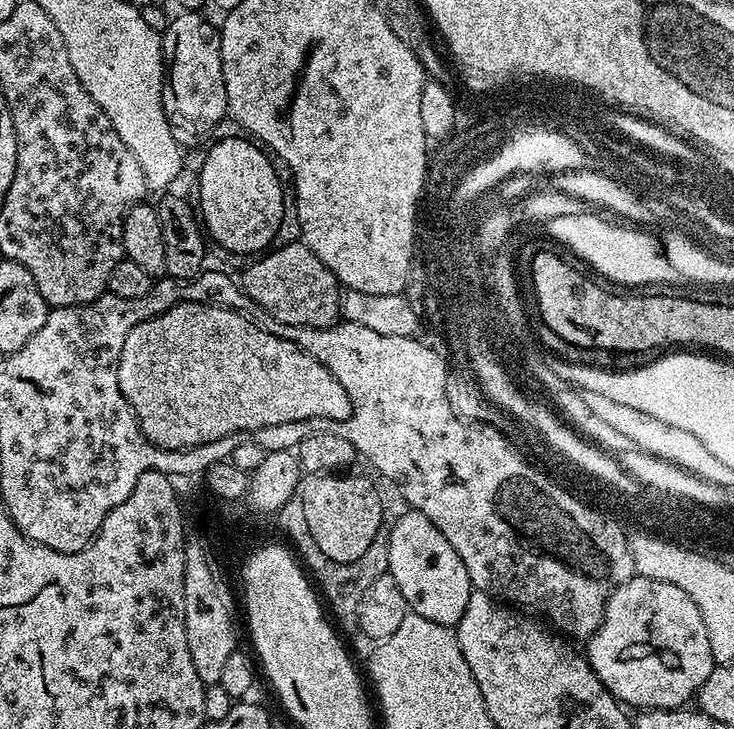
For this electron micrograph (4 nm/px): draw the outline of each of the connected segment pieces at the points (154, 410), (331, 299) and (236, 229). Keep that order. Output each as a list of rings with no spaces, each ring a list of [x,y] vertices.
[[[194,302],[176,304],[170,310],[158,314],[146,322],[138,322],[138,326],[134,326],[134,330],[130,330],[130,334],[126,334],[120,347],[118,386],[122,390],[126,402],[132,407],[132,413],[136,415],[136,421],[144,437],[155,448],[165,448],[171,452],[182,452],[186,448],[202,446],[206,442],[226,438],[226,434],[253,432],[262,426],[278,426],[282,422],[302,422],[303,420],[347,422],[352,419],[352,403],[350,394],[346,394],[346,386],[342,386],[342,382],[338,382],[338,378],[334,378],[334,374],[330,374],[330,370],[326,370],[326,366],[322,366],[322,362],[318,362],[318,358],[314,358],[309,352],[302,350],[298,344],[254,326],[254,322],[250,322],[242,314],[229,308],[219,308],[213,304],[195,304]]]
[[[303,242],[272,248],[267,254],[253,260],[256,261],[245,270],[244,277],[239,277],[238,283],[251,300],[278,318],[278,322],[331,328],[341,319],[342,285]]]
[[[228,136],[225,140],[218,141],[205,154],[204,165],[200,168],[198,212],[207,235],[211,239],[213,236],[226,251],[260,254],[271,245],[274,234],[282,222],[282,186],[278,182],[277,165],[268,161],[269,153],[259,143],[240,136]]]

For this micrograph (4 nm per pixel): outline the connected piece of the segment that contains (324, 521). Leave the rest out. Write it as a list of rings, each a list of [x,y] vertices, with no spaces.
[[[308,474],[298,489],[306,525],[327,558],[338,563],[352,563],[368,551],[378,530],[385,523],[380,492],[364,476],[348,474]]]

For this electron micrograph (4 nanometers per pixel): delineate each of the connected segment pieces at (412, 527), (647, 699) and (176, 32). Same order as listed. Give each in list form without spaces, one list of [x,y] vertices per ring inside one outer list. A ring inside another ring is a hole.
[[[404,510],[388,528],[389,566],[387,575],[398,582],[402,598],[406,598],[409,609],[430,622],[456,626],[463,617],[473,592],[472,580],[468,576],[462,558],[446,542],[442,530],[426,518],[426,514],[415,510]]]
[[[634,574],[626,583],[615,588],[604,607],[599,627],[586,644],[585,659],[608,692],[623,705],[636,706],[638,710],[683,707],[713,677],[712,670],[716,668],[705,623],[689,595],[673,583],[639,574]]]
[[[181,11],[168,21],[168,28],[162,33],[162,47],[170,54],[166,64],[164,78],[164,113],[168,124],[177,133],[189,132],[192,136],[204,136],[212,132],[220,124],[223,116],[229,115],[226,98],[226,82],[222,74],[222,58],[220,57],[220,34],[215,27],[208,25],[208,20],[199,11]]]

